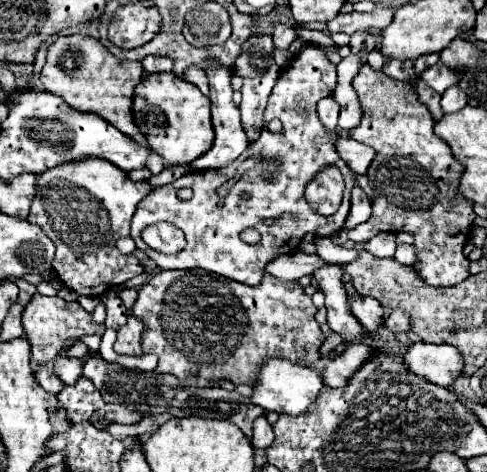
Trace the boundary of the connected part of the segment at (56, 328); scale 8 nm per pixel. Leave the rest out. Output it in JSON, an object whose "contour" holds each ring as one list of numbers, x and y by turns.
{"contour":[[37,294,37,298,31,300,23,310,23,328,25,328,27,340,31,342,33,360,35,364,41,364,41,366,47,362,53,362,61,354,61,350,67,348,67,344,77,342,81,336,87,336,87,334,103,336,105,332,105,326,97,324,93,316,87,310,83,310,77,302,67,302,59,296,49,298,43,294]]}

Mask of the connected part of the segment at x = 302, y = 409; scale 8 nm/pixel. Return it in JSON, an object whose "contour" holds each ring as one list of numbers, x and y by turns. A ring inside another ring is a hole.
{"contour":[[267,360,267,364,261,366,259,380,255,382,255,392,251,396,251,402,261,406,265,412,279,412,279,414,291,414,291,416,303,416,309,412,309,408,315,404,319,392,325,388,321,372,293,364,287,360]]}

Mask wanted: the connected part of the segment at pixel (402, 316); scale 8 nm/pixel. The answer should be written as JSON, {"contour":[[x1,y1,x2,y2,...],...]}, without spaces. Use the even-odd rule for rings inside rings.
{"contour":[[393,310,385,320,385,328,391,332,407,332,409,330,409,316,401,310]]}

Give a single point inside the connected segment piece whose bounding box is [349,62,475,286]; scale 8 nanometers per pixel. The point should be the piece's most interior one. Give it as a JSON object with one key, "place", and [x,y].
{"place":[414,175]}

